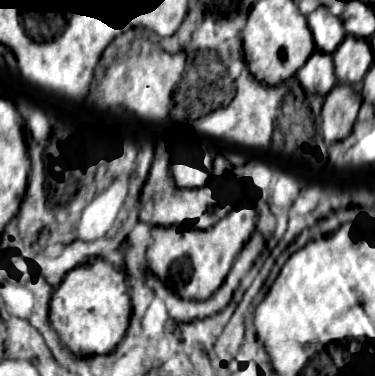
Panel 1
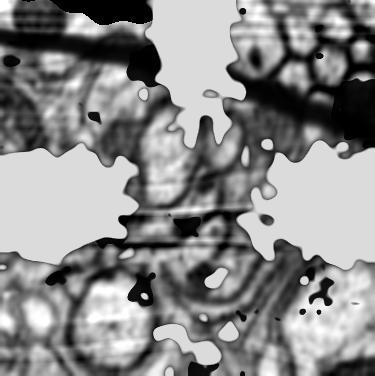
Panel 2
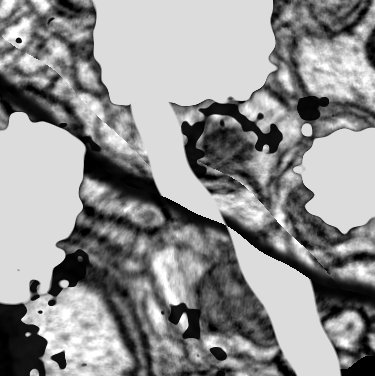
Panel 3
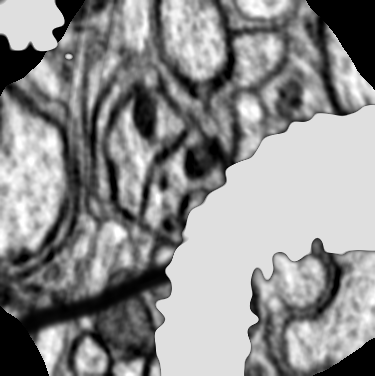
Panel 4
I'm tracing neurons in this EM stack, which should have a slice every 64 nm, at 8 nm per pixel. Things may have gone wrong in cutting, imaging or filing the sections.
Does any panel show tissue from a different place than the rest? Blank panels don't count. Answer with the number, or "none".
none

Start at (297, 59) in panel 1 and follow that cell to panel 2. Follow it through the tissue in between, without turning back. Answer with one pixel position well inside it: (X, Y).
(248, 40)

